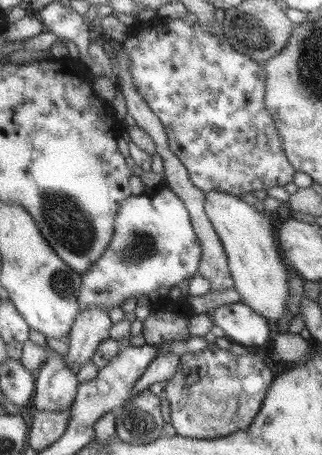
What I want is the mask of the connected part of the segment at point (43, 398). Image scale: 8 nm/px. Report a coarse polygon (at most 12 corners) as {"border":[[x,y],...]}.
{"border":[[61,355],[35,377],[37,411],[67,411],[80,383]]}

